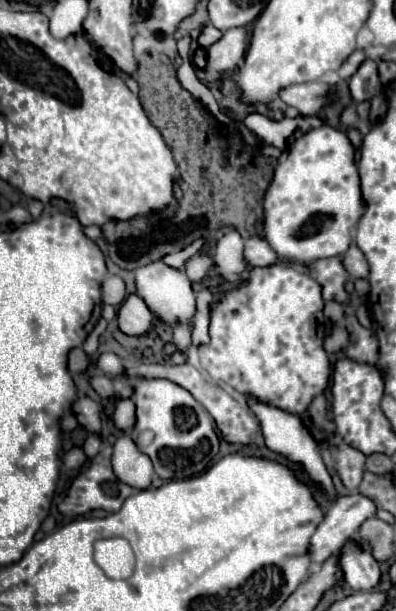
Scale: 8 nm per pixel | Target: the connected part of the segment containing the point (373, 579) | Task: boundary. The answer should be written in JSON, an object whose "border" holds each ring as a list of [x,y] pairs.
{"border":[[[348,539],[338,551],[340,569],[346,583],[354,591],[372,591],[380,581],[380,565],[364,547],[356,547],[356,539]]]}

